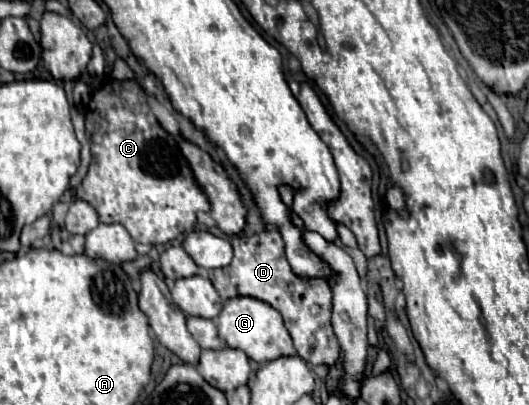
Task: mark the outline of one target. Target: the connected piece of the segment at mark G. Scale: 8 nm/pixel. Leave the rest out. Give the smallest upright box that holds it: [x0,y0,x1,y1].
[216,296,296,364]

